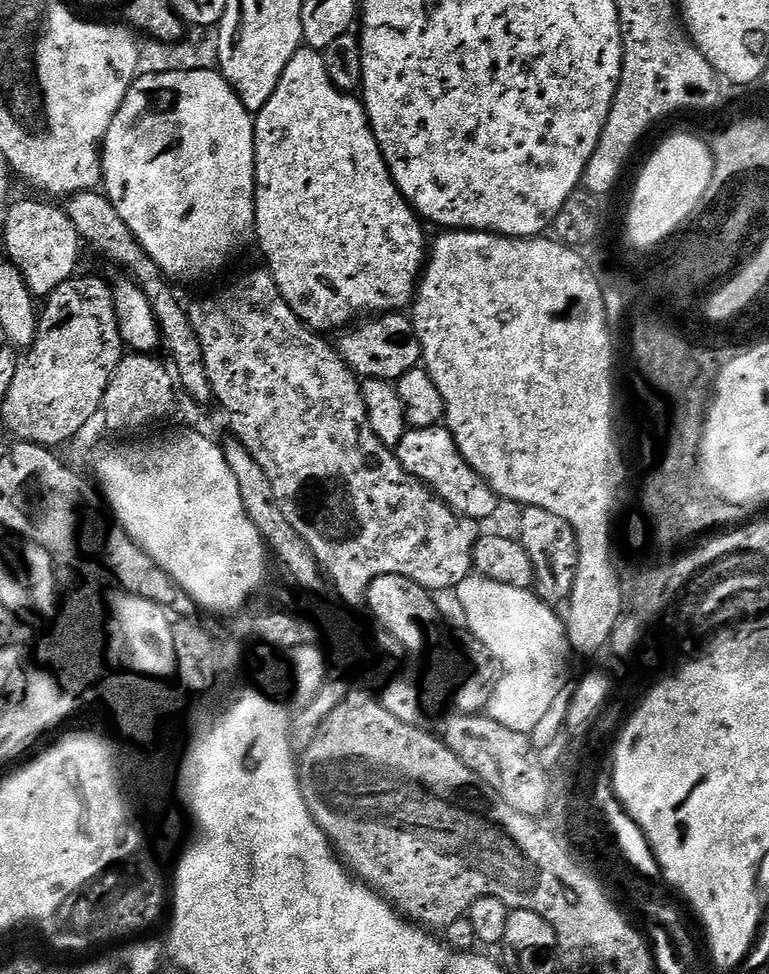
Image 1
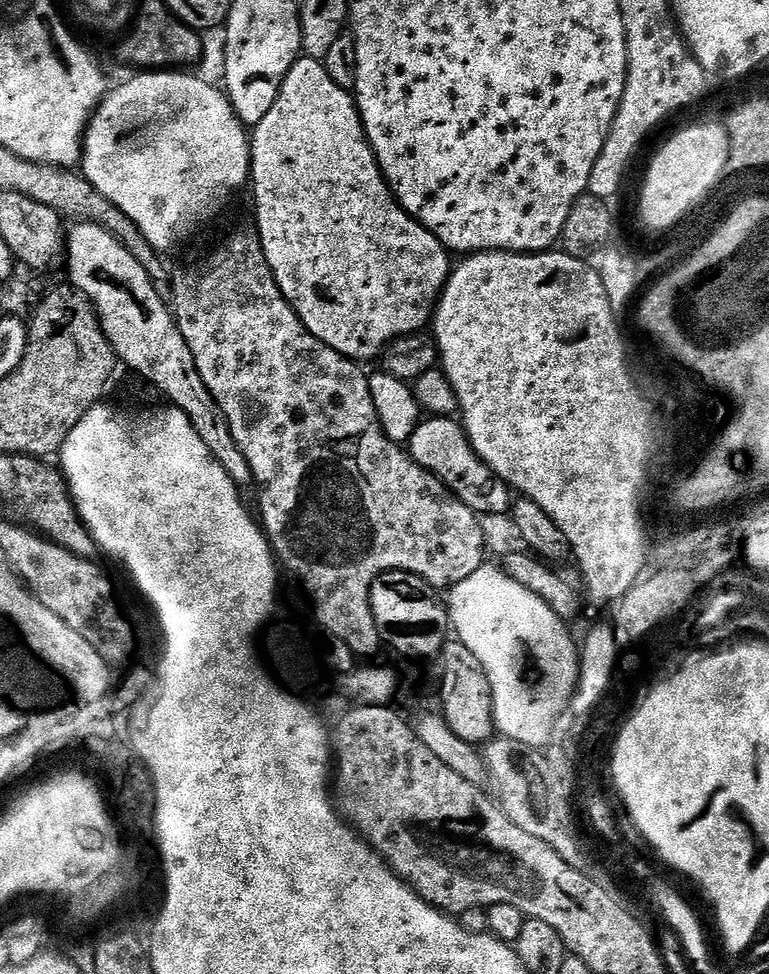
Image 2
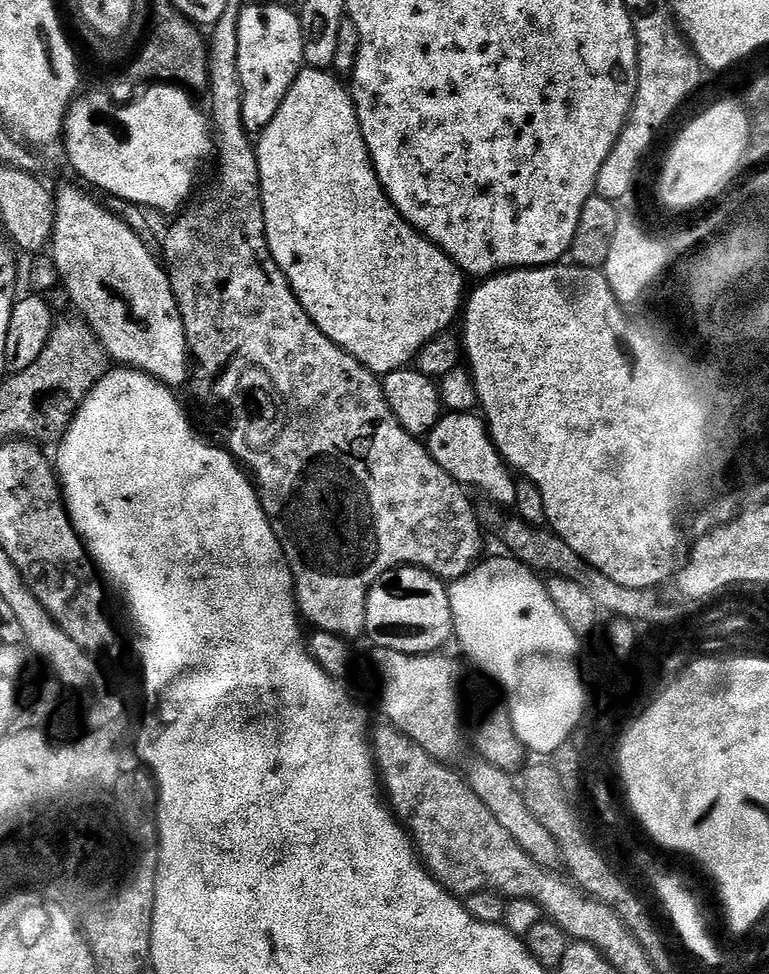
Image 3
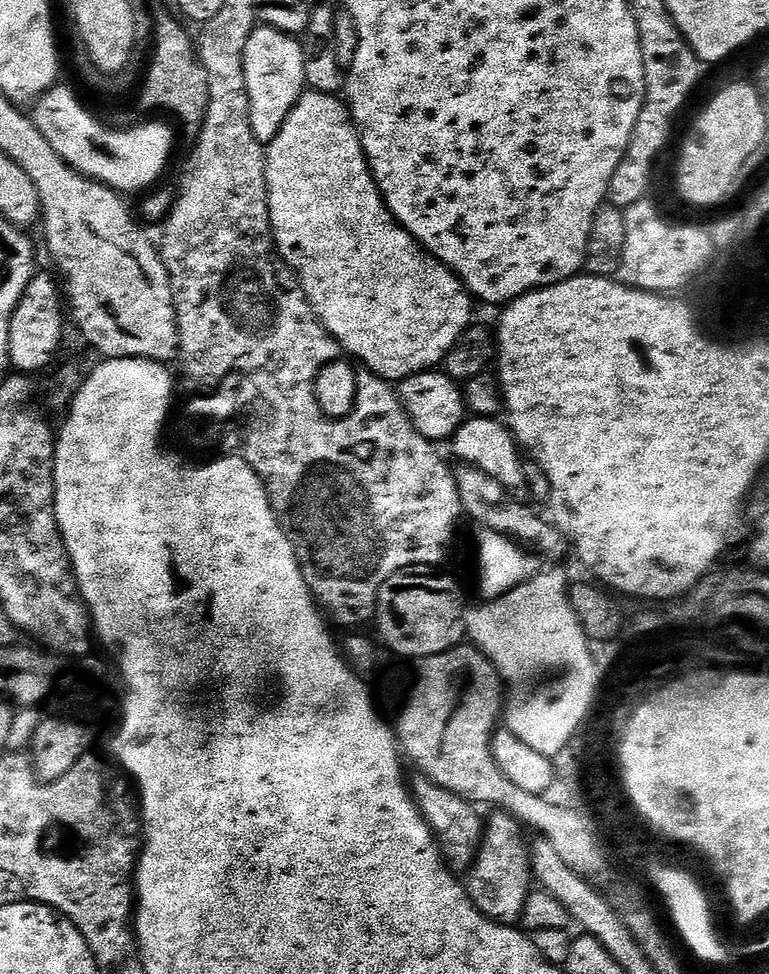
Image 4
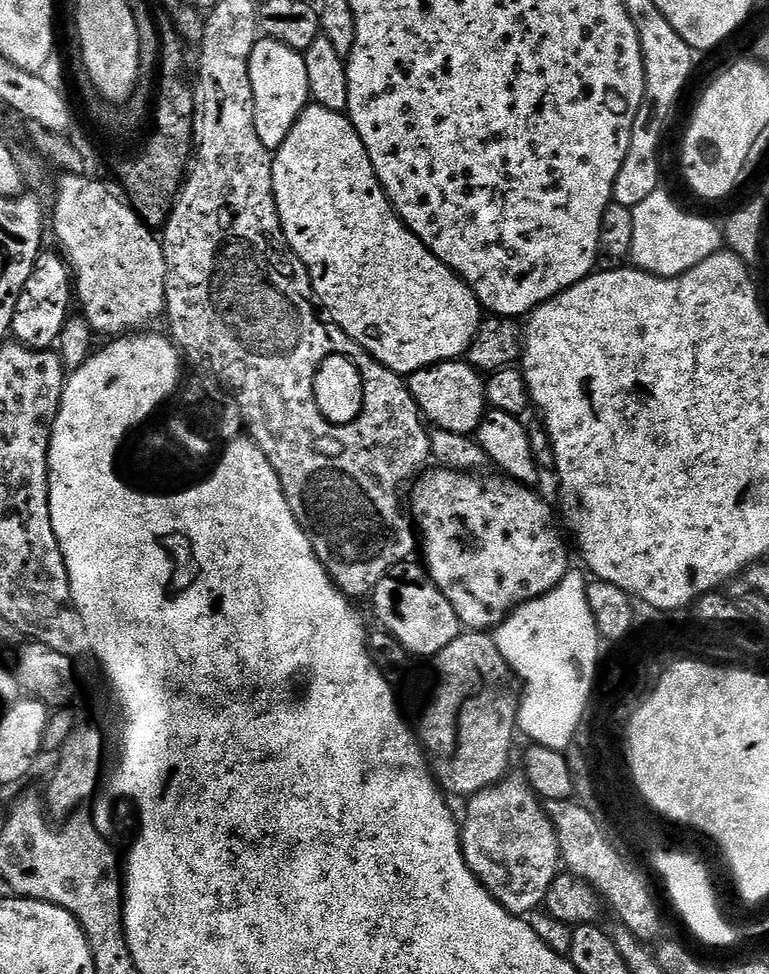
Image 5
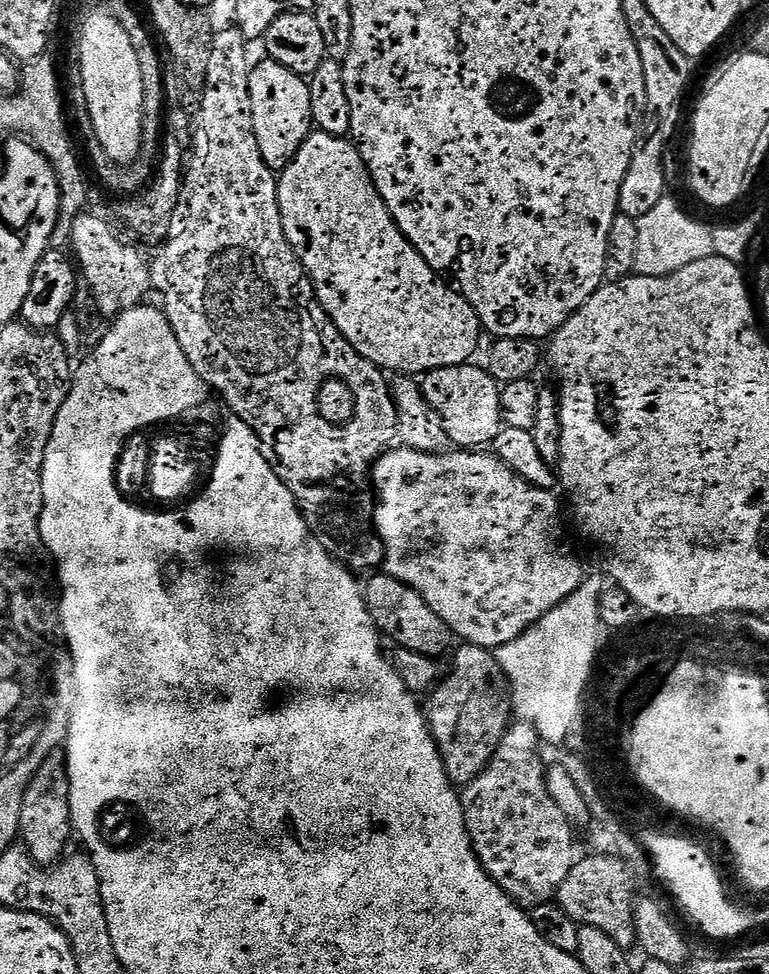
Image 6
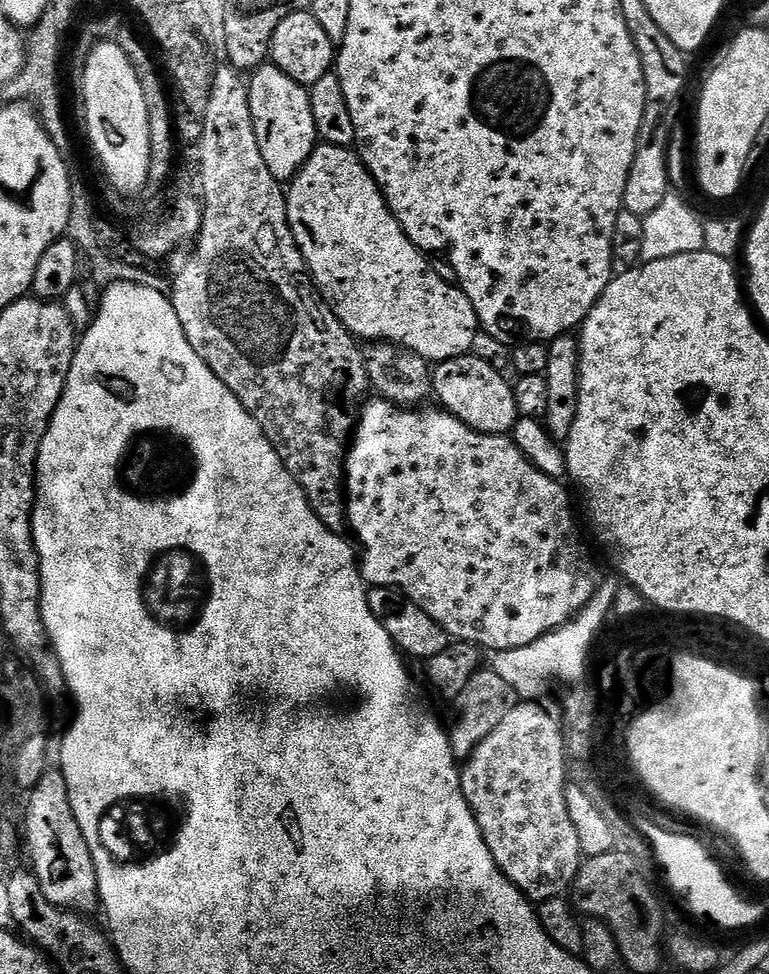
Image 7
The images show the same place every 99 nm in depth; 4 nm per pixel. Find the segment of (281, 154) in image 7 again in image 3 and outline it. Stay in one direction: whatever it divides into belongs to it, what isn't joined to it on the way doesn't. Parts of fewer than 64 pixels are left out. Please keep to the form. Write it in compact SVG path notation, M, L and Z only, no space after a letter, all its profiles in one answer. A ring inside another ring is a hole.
M252 4L241 7L237 26L241 116L249 133L259 134L274 118L282 98L290 90L304 63L304 43L300 17L276 4Z

